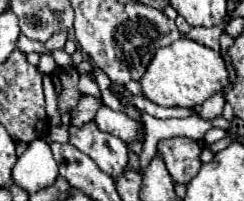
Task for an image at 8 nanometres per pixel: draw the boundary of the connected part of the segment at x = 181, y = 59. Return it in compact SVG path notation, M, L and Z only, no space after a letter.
M181 37L155 53L153 61L149 63L149 69L145 71L145 77L141 79L141 85L143 95L161 107L193 109L207 101L213 93L223 91L223 87L227 85L227 69L219 51L209 49L193 39Z

